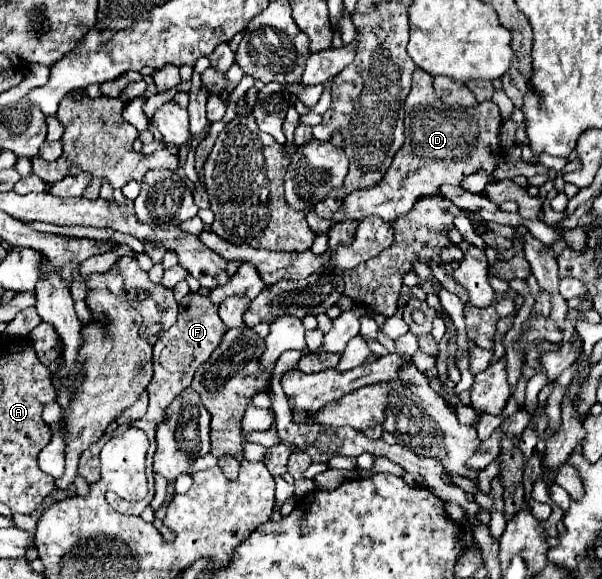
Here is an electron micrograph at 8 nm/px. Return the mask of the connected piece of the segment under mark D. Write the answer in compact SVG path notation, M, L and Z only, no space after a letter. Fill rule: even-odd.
M416 68L412 78L412 90L404 104L406 140L396 152L392 166L384 178L368 190L356 190L346 196L344 212L352 220L366 216L380 216L384 222L394 224L398 216L404 216L412 206L432 194L440 194L442 184L462 186L462 180L478 170L488 172L494 182L494 170L498 164L498 106L488 100L472 108L454 108L440 102L432 90L432 76Z

